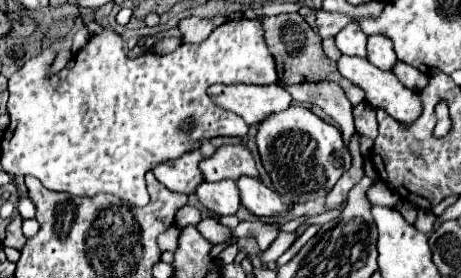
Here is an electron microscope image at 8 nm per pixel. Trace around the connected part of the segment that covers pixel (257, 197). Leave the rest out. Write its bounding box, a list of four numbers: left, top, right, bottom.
[236,176,288,218]

